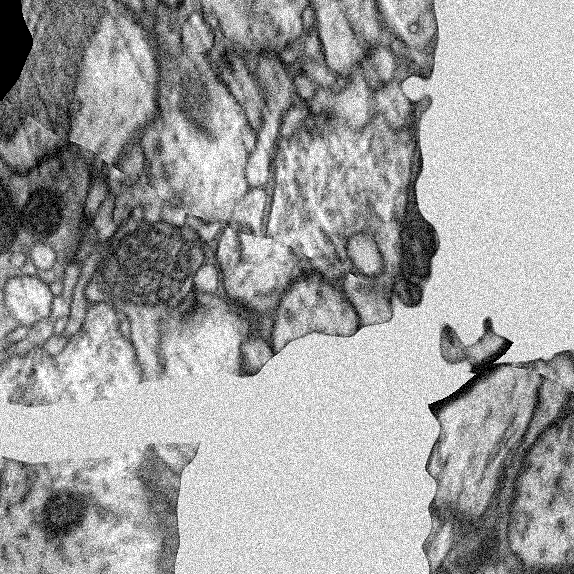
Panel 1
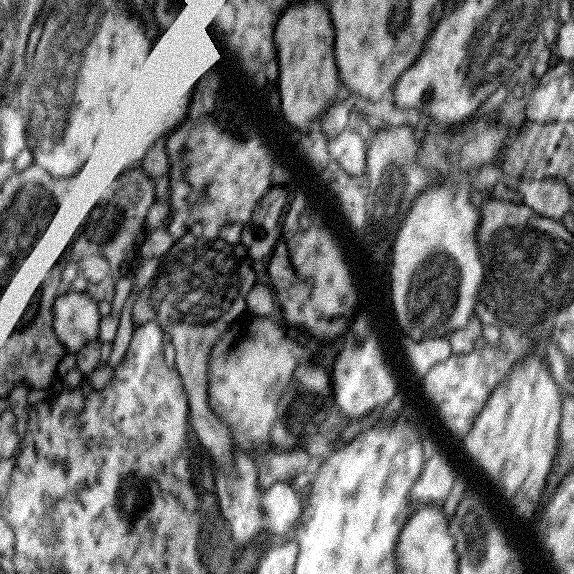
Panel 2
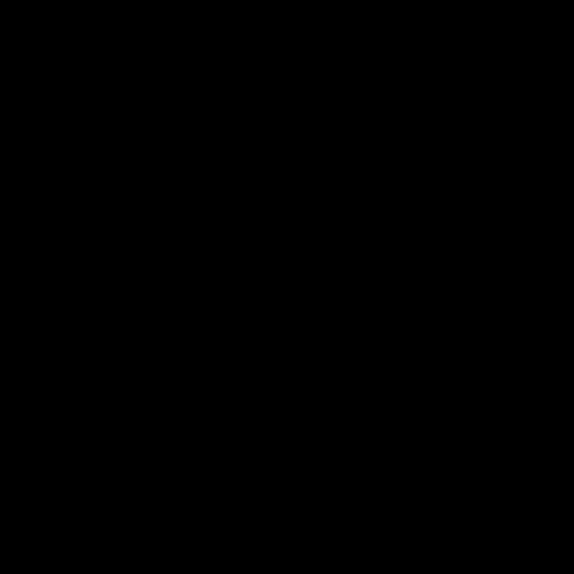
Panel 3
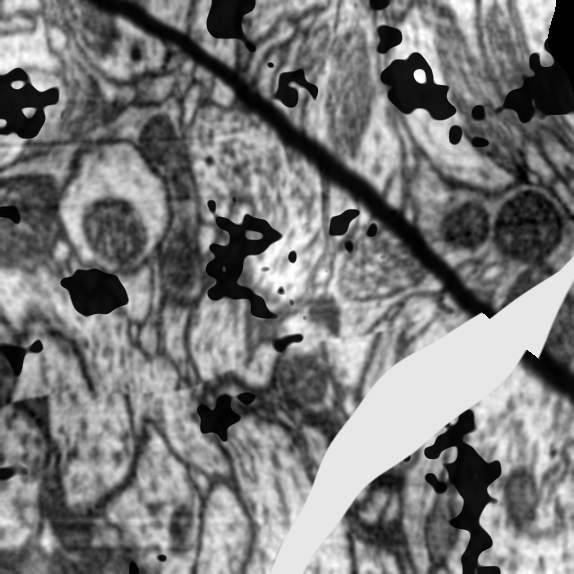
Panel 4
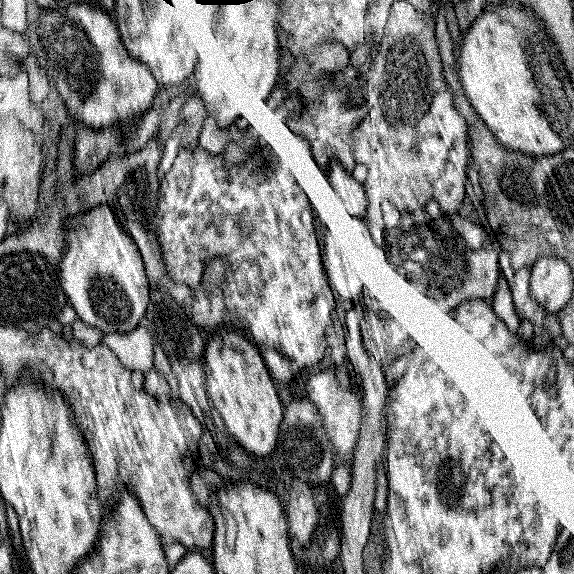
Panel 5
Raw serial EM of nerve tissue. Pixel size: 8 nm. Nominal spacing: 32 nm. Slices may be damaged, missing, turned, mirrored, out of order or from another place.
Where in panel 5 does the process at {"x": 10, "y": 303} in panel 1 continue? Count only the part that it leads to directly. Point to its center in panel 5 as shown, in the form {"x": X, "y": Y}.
{"x": 551, "y": 278}

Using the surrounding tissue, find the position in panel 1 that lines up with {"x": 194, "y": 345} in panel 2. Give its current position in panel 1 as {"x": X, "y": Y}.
{"x": 150, "y": 321}

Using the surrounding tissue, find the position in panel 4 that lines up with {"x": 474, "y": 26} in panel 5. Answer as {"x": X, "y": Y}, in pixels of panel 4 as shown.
{"x": 404, "y": 18}

